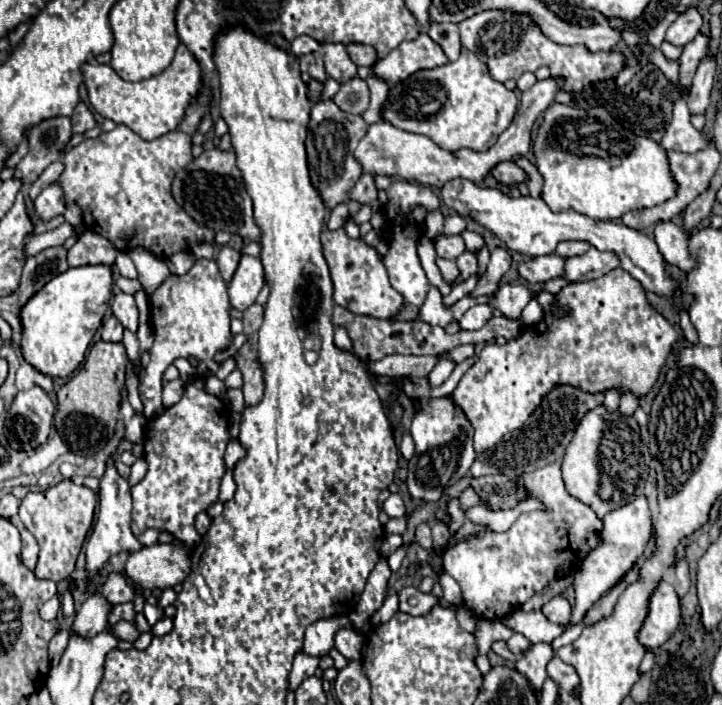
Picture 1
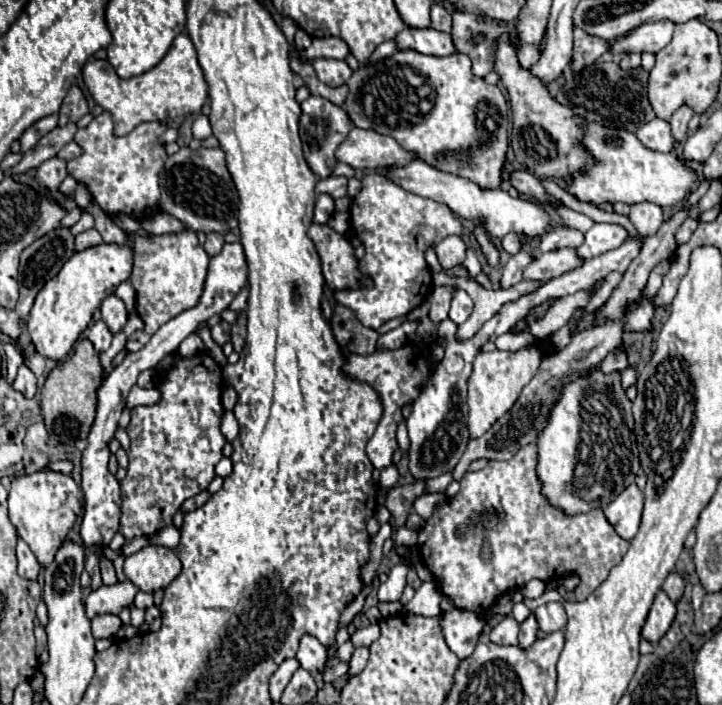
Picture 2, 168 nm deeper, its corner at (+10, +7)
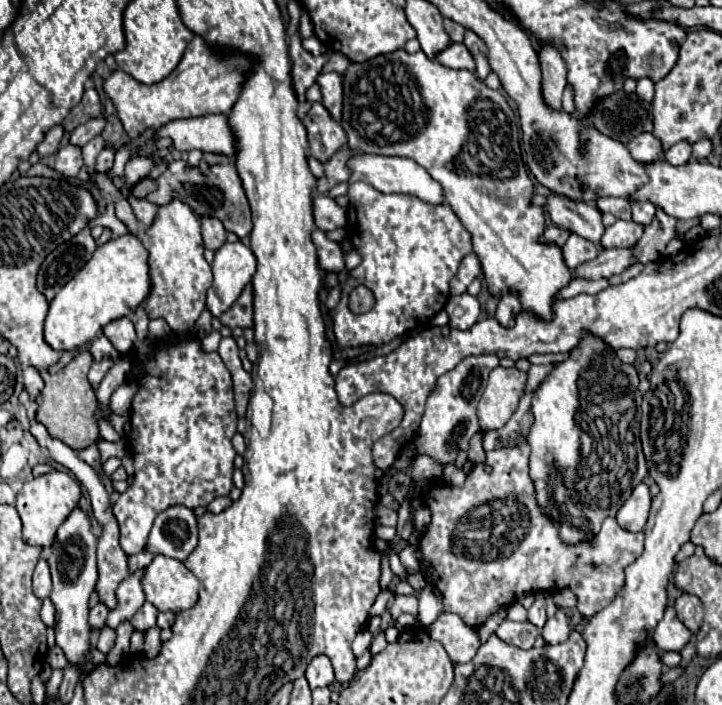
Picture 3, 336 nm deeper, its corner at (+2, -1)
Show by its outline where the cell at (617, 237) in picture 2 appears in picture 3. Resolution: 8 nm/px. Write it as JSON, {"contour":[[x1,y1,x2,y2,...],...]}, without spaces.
{"contour":[[616,221,614,225,606,227,602,235,602,247,632,247,642,237,644,227,634,221]]}

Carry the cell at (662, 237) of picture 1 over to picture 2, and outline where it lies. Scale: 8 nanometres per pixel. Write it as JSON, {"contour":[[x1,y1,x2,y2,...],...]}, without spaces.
{"contour":[[638,203,630,207,630,221,634,223,634,227,638,229,638,233,642,237,652,237,654,233,658,233,664,217,662,217,662,209,654,203]]}

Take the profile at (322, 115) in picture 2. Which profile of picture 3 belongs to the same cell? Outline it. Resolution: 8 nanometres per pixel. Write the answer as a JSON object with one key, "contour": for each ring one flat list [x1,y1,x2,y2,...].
{"contour":[[312,103,302,123,308,133,308,151,318,161,328,161,342,145,346,145,344,129,330,117,322,103]]}

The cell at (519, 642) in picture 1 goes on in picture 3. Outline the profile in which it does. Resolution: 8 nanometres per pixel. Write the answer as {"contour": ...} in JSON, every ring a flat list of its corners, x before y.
{"contour":[[502,621,500,627,496,629,496,635,510,643,510,645,516,645,516,647,522,647,522,649,530,649,536,641,536,637,540,635,540,629,536,625,530,625,530,621]]}

